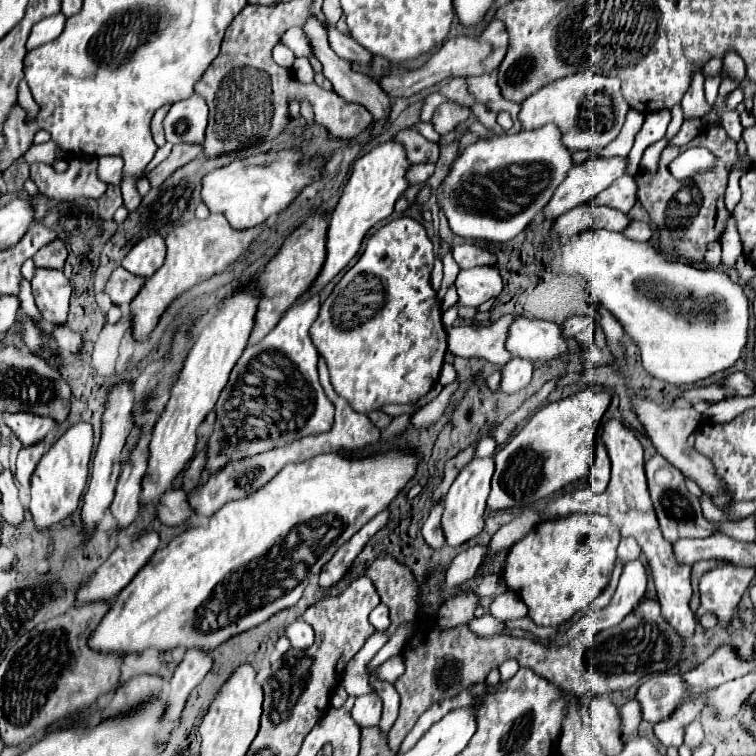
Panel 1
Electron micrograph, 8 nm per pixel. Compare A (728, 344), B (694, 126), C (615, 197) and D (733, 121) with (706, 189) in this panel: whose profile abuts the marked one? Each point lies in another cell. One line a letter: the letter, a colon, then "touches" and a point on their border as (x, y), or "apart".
A: touches (675, 257)
B: touches (689, 141)
C: touches (636, 188)
D: touches (728, 134)

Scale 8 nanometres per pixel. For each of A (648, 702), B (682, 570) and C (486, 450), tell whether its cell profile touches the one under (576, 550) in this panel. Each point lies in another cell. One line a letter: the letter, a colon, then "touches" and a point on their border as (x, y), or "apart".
A: apart
B: touches (588, 512)
C: apart

